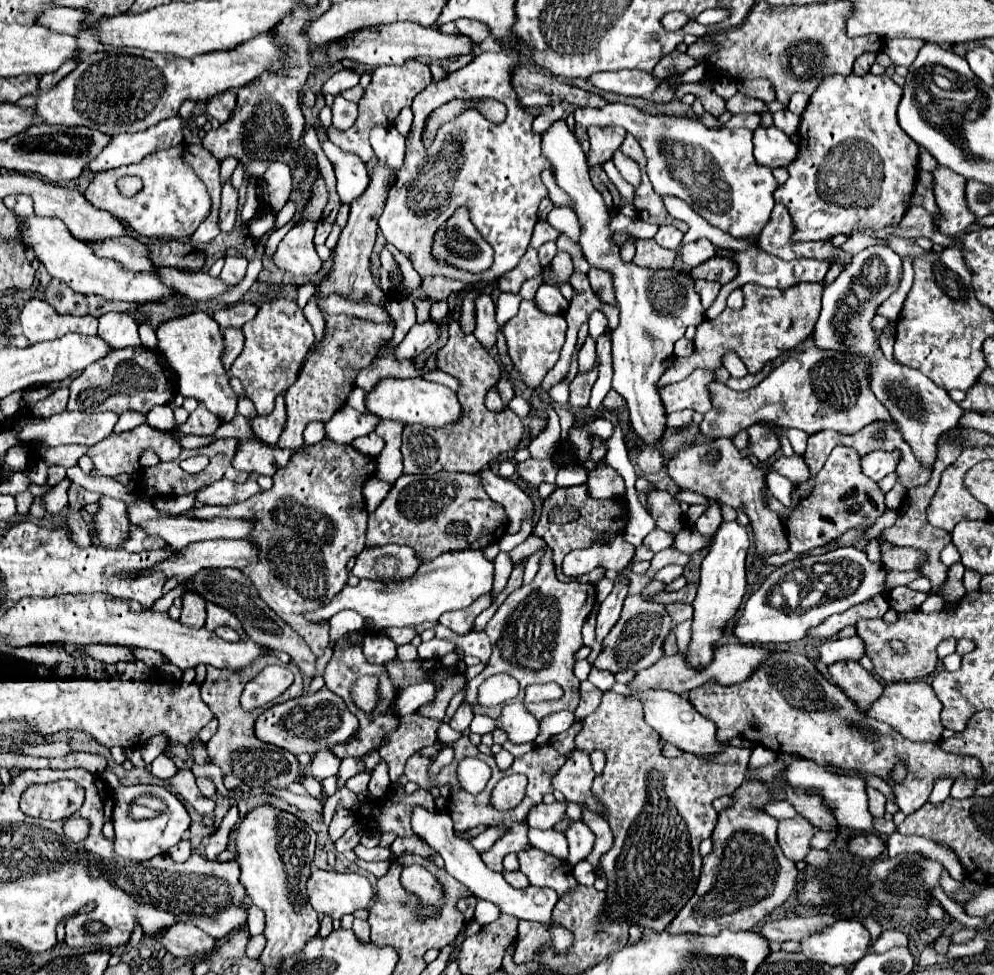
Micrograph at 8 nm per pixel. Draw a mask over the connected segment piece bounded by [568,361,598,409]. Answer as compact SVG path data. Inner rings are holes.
M598 361L596 365L586 371L586 373L578 373L572 383L570 383L570 397L568 397L568 405L574 407L574 409L584 409L588 407L588 401L590 401L590 389L594 385L598 377Z

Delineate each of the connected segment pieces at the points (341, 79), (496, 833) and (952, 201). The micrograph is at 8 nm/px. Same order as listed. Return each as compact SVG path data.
M340 69L324 83L324 93L338 95L338 93L342 93L346 89L356 87L358 81L360 81L360 73L356 69Z
M490 827L490 829L486 829L484 833L480 833L478 837L474 837L470 843L472 843L472 847L480 853L480 851L490 849L490 847L500 839L500 835L502 835L502 829L498 829L498 827Z
M936 167L932 171L934 175L934 197L936 205L940 207L942 221L938 223L938 229L944 235L964 235L964 229L974 225L976 217L966 207L964 199L964 183L966 179L956 175L954 171L948 171L946 167Z

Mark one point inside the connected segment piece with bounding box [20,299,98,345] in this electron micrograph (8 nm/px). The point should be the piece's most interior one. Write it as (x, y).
(39, 321)

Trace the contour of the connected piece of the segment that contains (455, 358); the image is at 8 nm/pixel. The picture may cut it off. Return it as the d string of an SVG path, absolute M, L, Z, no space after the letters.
M450 317L448 321L450 339L446 347L436 353L436 369L456 377L460 387L456 391L462 407L462 417L448 427L420 427L406 425L402 433L402 455L404 455L404 473L438 473L438 471L462 471L462 473L478 473L500 453L516 449L524 425L522 419L510 409L502 413L492 413L484 405L484 397L488 387L496 383L500 377L500 365L488 355L488 351L480 345L480 341L472 333L464 333L462 327Z

